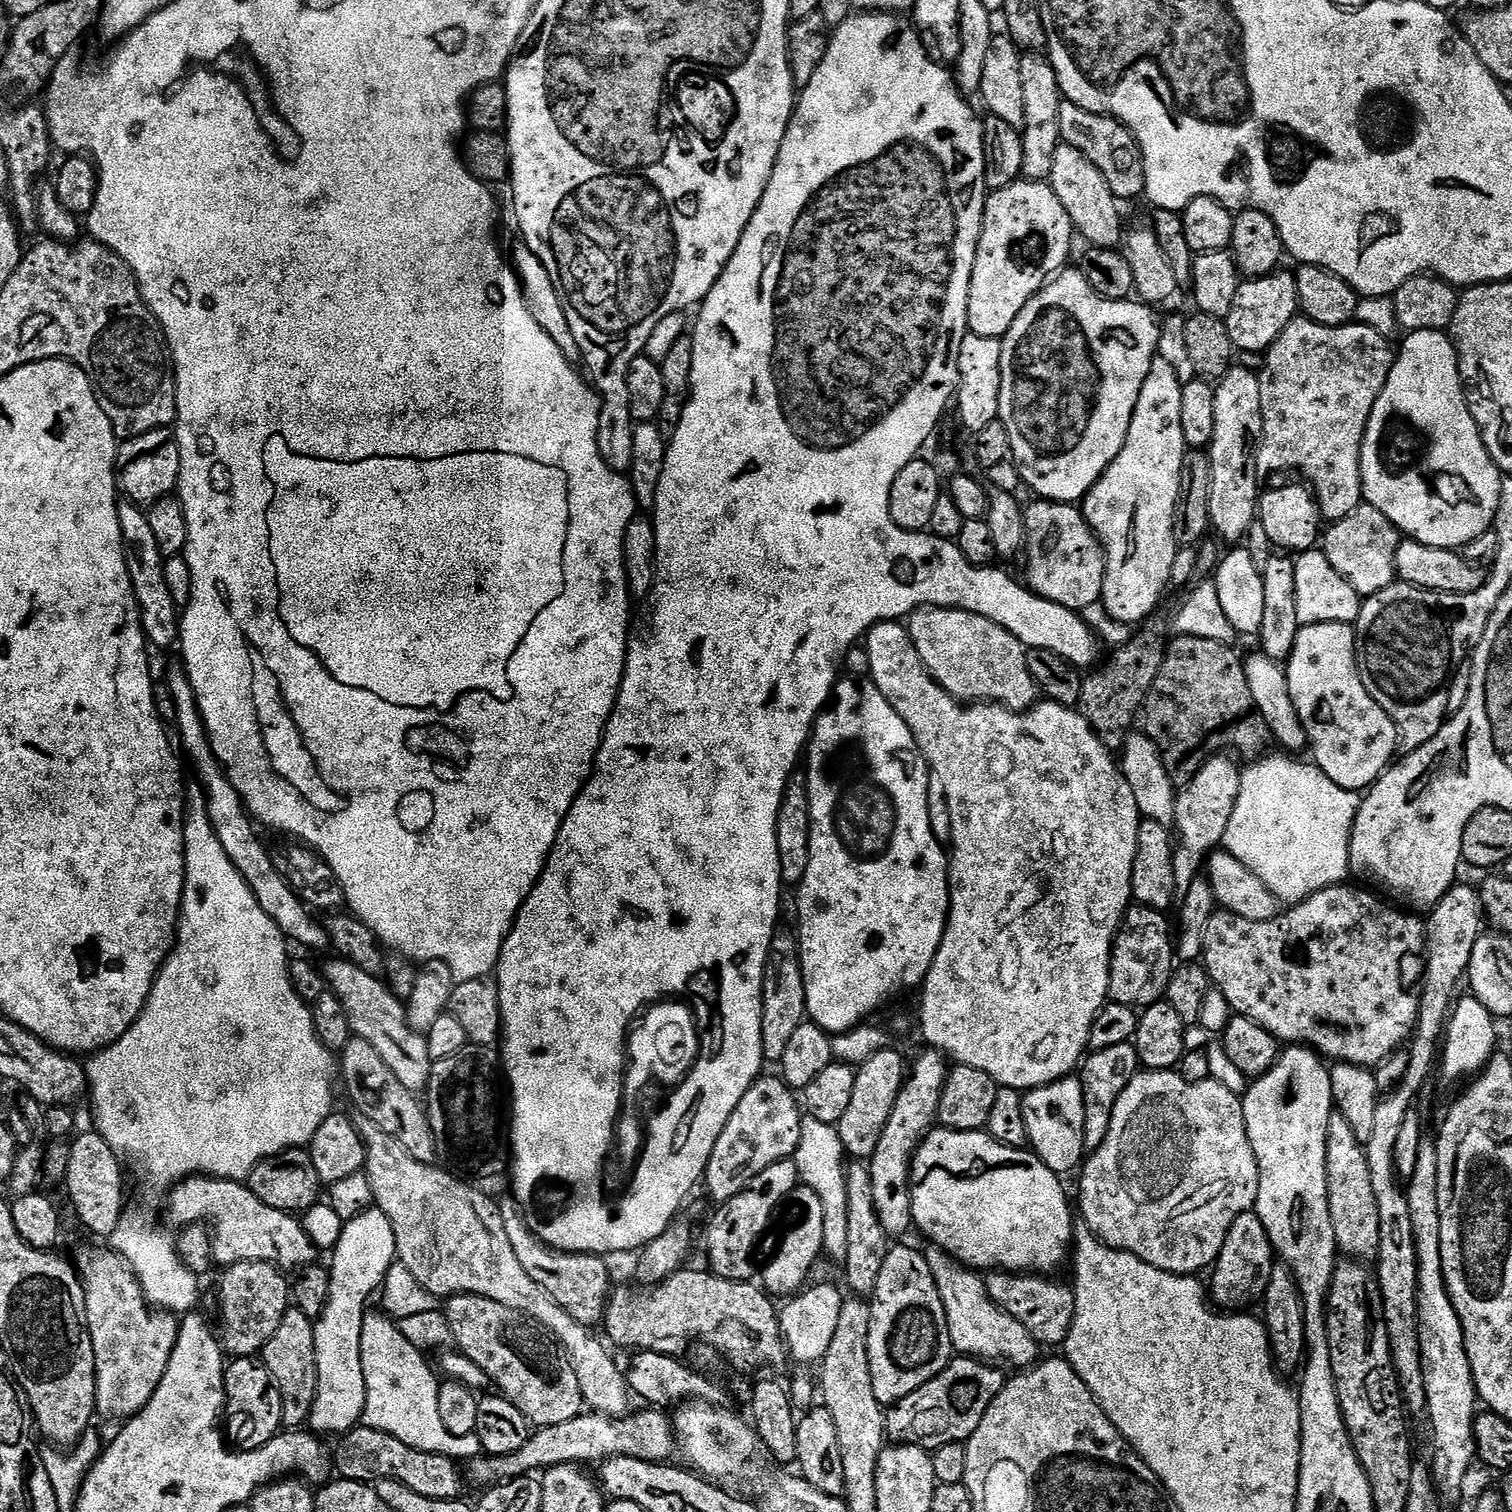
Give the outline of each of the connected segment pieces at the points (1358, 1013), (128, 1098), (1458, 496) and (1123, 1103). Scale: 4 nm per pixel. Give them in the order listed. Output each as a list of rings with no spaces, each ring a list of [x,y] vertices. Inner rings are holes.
[[[1345,882],[1318,890],[1307,896],[1305,900],[1301,900],[1299,904],[1291,905],[1287,910],[1281,911],[1279,916],[1266,922],[1250,922],[1250,918],[1238,918],[1238,914],[1230,914],[1223,910],[1216,911],[1210,918],[1210,926],[1206,926],[1202,963],[1208,972],[1211,987],[1221,992],[1235,1015],[1250,1018],[1258,1026],[1262,1026],[1262,1030],[1266,1030],[1285,1045],[1310,1048],[1332,1062],[1357,1064],[1363,1068],[1375,1069],[1377,1064],[1390,1058],[1394,1050],[1405,1047],[1413,1030],[1416,1029],[1426,959],[1424,950],[1426,924],[1421,917],[1419,920],[1408,912],[1399,912],[1398,909],[1391,908],[1386,901],[1379,900],[1375,896],[1377,895],[1375,891],[1367,892],[1364,888],[1351,888],[1350,885],[1351,883]]]
[[[207,818],[200,820],[185,819],[184,822],[184,897],[180,903],[180,923],[176,925],[176,938],[172,946],[171,952],[168,953],[164,960],[164,965],[160,968],[160,973],[156,976],[156,980],[152,983],[152,989],[148,995],[146,1006],[142,1010],[142,1014],[132,1023],[130,1030],[126,1030],[126,1034],[122,1034],[122,1038],[118,1038],[118,1042],[114,1042],[109,1048],[101,1048],[99,1052],[91,1057],[92,1061],[87,1061],[86,1071],[88,1074],[88,1092],[90,1100],[92,1096],[92,1120],[95,1131],[100,1133],[102,1138],[106,1138],[106,1142],[114,1149],[117,1156],[126,1158],[132,1164],[137,1164],[136,1172],[140,1175],[140,1192],[144,1195],[144,1200],[148,1204],[156,1204],[165,1199],[168,1193],[180,1183],[181,1180],[187,1180],[190,1176],[214,1176],[218,1180],[238,1180],[247,1181],[248,1176],[254,1170],[254,1166],[258,1166],[258,1162],[262,1162],[266,1158],[270,1158],[274,1154],[284,1152],[288,1148],[304,1148],[314,1138],[318,1126],[322,1126],[322,1122],[326,1122],[326,1118],[332,1115],[334,1105],[332,1105],[332,1091],[335,1090],[336,1084],[338,1088],[338,1060],[333,1052],[326,1050],[326,1046],[322,1046],[322,1042],[318,1038],[318,1034],[310,1030],[310,1012],[307,1007],[287,1008],[286,1005],[280,1004],[280,976],[282,980],[282,964],[280,968],[280,952],[276,948],[272,948],[272,932],[274,936],[274,928],[271,923],[252,924],[252,912],[254,913],[254,901],[252,892],[243,886],[232,888],[232,880],[234,881],[234,873],[232,871],[232,863],[230,858],[226,858],[226,850],[222,850],[222,846],[218,842],[218,838],[212,829],[212,823]]]
[[[1418,330],[1403,337],[1404,345],[1395,353],[1390,378],[1370,410],[1370,422],[1362,438],[1360,469],[1364,500],[1382,510],[1397,532],[1426,546],[1463,549],[1478,534],[1493,527],[1500,505],[1502,473],[1490,458],[1482,434],[1474,422],[1464,397],[1456,347],[1444,332]]]
[[[1176,1070],[1137,1071],[1132,1081],[1126,1086],[1126,1090],[1122,1090],[1118,1098],[1118,1106],[1114,1106],[1114,1114],[1110,1118],[1110,1130],[1106,1130],[1106,1138],[1102,1146],[1094,1149],[1083,1161],[1079,1176],[1080,1208],[1078,1204],[1078,1212],[1079,1215],[1081,1212],[1082,1220],[1088,1224],[1088,1228],[1100,1239],[1100,1242],[1111,1248],[1134,1254],[1142,1258],[1142,1262],[1175,1276],[1196,1276],[1203,1268],[1208,1270],[1215,1265],[1217,1258],[1222,1254],[1226,1234],[1230,1234],[1230,1226],[1234,1226],[1234,1218],[1255,1209],[1260,1181],[1256,1155],[1250,1146],[1250,1138],[1246,1134],[1246,1118],[1241,1097],[1235,1096],[1230,1090],[1226,1090],[1226,1086],[1222,1086],[1217,1080],[1211,1078],[1202,1082],[1186,1082],[1186,1078],[1182,1078]]]

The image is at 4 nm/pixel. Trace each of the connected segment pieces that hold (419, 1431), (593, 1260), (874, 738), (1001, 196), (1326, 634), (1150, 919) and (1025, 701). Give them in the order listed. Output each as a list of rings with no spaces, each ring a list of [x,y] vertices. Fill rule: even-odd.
[[[369,1311],[362,1322],[362,1374],[366,1374],[363,1427],[394,1434],[398,1442],[406,1442],[414,1450],[442,1454],[457,1462],[477,1455],[475,1435],[450,1434],[438,1414],[441,1381],[436,1380],[434,1368],[432,1373],[429,1357],[406,1340],[395,1319],[377,1312]]]
[[[508,1194],[505,1200],[499,1201],[502,1226],[506,1226],[506,1238],[510,1238],[510,1246],[514,1254],[518,1254],[518,1262],[522,1262],[522,1270],[543,1286],[546,1294],[574,1318],[574,1322],[582,1322],[596,1326],[603,1321],[604,1312],[608,1308],[608,1297],[613,1291],[612,1276],[608,1273],[609,1261],[603,1256],[595,1256],[592,1252],[559,1252],[549,1244],[539,1240],[528,1226],[526,1213],[520,1207],[516,1197]]]
[[[844,678],[837,679],[836,686],[832,690],[830,703],[825,707],[824,711],[816,718],[815,725],[812,729],[811,737],[806,745],[806,760],[808,756],[808,768],[806,767],[806,775],[808,778],[808,797],[810,798],[810,866],[806,866],[806,878],[798,886],[800,897],[796,900],[796,912],[800,915],[800,932],[798,931],[798,943],[800,946],[800,965],[802,966],[802,978],[806,986],[806,1006],[808,1007],[807,1019],[811,1023],[817,1024],[823,1032],[829,1034],[837,1034],[841,1032],[849,1032],[856,1028],[861,1022],[867,1021],[871,1012],[876,1012],[891,996],[896,996],[899,992],[904,992],[907,988],[919,989],[923,985],[926,974],[930,970],[930,966],[934,962],[934,958],[938,954],[938,946],[944,937],[944,931],[948,925],[948,910],[950,907],[950,856],[946,851],[945,845],[935,837],[930,826],[930,810],[927,809],[928,800],[928,780],[930,769],[928,761],[924,759],[920,748],[914,742],[914,734],[910,734],[910,726],[906,726],[906,722],[902,722],[902,718],[894,710],[894,706],[890,706],[890,702],[886,702],[886,698],[882,694],[882,690],[878,690],[878,686],[871,678]]]
[[[1021,178],[1010,186],[995,189],[984,201],[984,221],[970,282],[968,331],[982,334],[982,338],[1003,338],[1014,318],[1018,318],[1022,306],[1026,306],[1026,302],[1030,302],[1030,298],[1034,298],[1034,294],[1069,263],[1072,236],[1074,229],[1070,218],[1062,202],[1058,202],[1051,184]]]
[[[1338,622],[1303,625],[1298,638],[1294,642],[1294,650],[1290,653],[1286,661],[1286,671],[1288,674],[1288,685],[1290,686],[1290,698],[1294,702],[1294,710],[1298,710],[1298,718],[1308,735],[1308,748],[1310,749],[1310,753],[1312,752],[1313,757],[1311,756],[1311,759],[1314,761],[1316,767],[1322,769],[1326,774],[1326,778],[1330,778],[1330,782],[1334,782],[1351,792],[1363,793],[1365,790],[1371,788],[1388,771],[1390,765],[1393,763],[1394,757],[1397,755],[1398,733],[1394,722],[1390,718],[1390,714],[1386,714],[1386,710],[1382,710],[1382,706],[1378,706],[1378,702],[1374,702],[1374,698],[1370,698],[1370,694],[1366,694],[1366,686],[1362,686],[1362,678],[1358,674],[1358,666],[1356,665],[1355,627],[1351,624],[1339,624]]]
[[[1145,904],[1129,907],[1124,913],[1124,921],[1112,940],[1112,957],[1110,958],[1110,982],[1108,983],[1108,1000],[1113,1004],[1130,1006],[1137,1010],[1149,1008],[1151,1004],[1161,1003],[1167,997],[1168,983],[1174,971],[1174,928],[1168,925],[1169,917],[1163,912],[1147,908]]]
[[[920,608],[912,613],[906,627],[926,671],[956,700],[1000,704],[1011,712],[1024,712],[1037,703],[1038,689],[1034,678],[1030,678],[1030,666],[1026,666],[1028,649],[1018,642],[1018,638],[1014,638],[1014,634],[990,622],[990,618],[963,612],[961,608]]]

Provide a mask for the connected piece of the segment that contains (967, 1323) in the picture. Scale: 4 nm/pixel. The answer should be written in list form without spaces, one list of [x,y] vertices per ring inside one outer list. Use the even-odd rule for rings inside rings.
[[[932,1246],[929,1249],[926,1255],[930,1274],[934,1274],[934,1286],[938,1286],[938,1294],[946,1310],[953,1349],[959,1355],[991,1362],[996,1366],[1013,1364],[1016,1370],[1031,1368],[1037,1363],[1042,1353],[1035,1338],[1030,1330],[1026,1330],[1026,1326],[1022,1326],[1022,1322],[1018,1322],[1018,1318],[1010,1318],[1010,1314],[1006,1314],[1006,1310],[1002,1310],[990,1298],[985,1277],[979,1271],[970,1270],[968,1265],[955,1260],[943,1248]]]

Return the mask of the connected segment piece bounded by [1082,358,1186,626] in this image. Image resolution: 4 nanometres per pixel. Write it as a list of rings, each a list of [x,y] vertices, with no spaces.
[[[1159,358],[1153,360],[1150,374],[1146,374],[1146,382],[1142,382],[1138,406],[1134,406],[1130,430],[1118,458],[1110,462],[1108,469],[1096,479],[1096,485],[1082,501],[1084,519],[1104,547],[1106,574],[1102,586],[1102,603],[1110,618],[1129,626],[1144,622],[1139,620],[1146,619],[1159,606],[1160,595],[1169,591],[1172,582],[1170,569],[1174,567],[1178,551],[1174,538],[1174,510],[1178,502],[1178,482],[1182,478],[1182,462],[1186,451],[1182,438],[1183,389],[1184,385],[1178,382],[1178,374],[1174,374],[1166,361]]]

